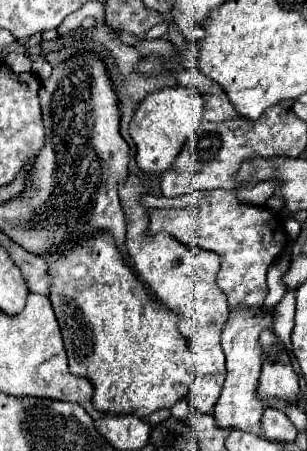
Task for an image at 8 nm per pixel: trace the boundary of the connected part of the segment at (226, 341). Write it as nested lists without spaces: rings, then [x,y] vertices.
[[[252,308],[252,310],[232,310],[230,320],[226,324],[226,330],[222,334],[222,348],[226,354],[226,368],[228,376],[222,388],[222,394],[214,406],[214,418],[218,428],[238,428],[252,434],[260,432],[260,418],[262,418],[262,402],[258,400],[256,388],[258,388],[258,376],[262,368],[260,360],[260,344],[258,336],[264,328],[272,328],[274,316],[266,314],[264,308]]]

